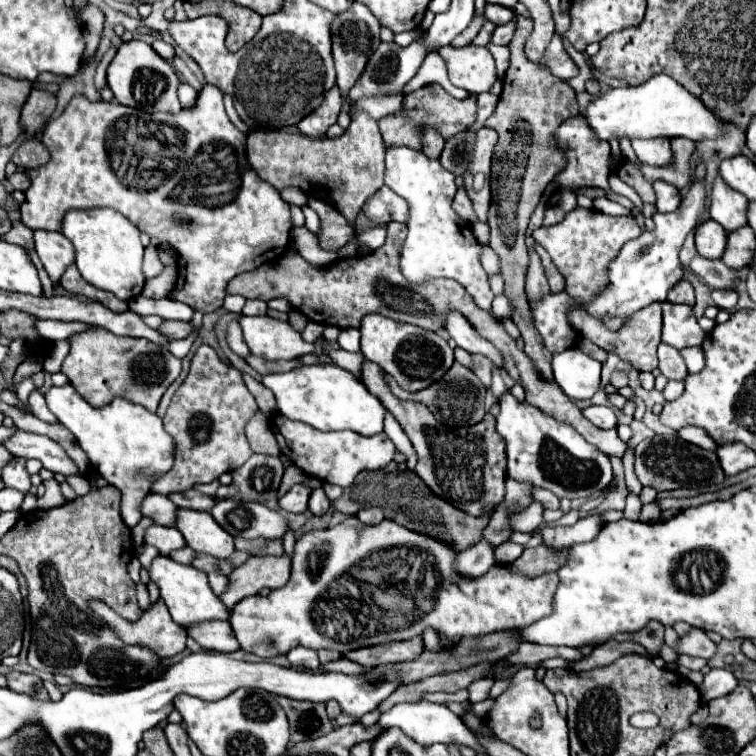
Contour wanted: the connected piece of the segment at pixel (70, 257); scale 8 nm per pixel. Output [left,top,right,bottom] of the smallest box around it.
[34,231,74,283]

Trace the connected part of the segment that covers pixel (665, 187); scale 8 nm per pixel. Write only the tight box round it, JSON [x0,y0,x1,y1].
[654,181,682,213]

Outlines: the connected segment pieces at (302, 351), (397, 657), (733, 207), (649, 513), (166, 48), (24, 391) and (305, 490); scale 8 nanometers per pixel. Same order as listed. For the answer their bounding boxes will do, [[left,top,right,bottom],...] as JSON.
[[240,317,315,361],[342,637,422,667],[710,177,748,233],[640,503,660,523],[152,39,176,63],[18,377,36,411],[278,485,310,513]]

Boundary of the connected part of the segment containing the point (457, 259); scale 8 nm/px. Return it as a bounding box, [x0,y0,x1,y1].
[386,145,492,311]

